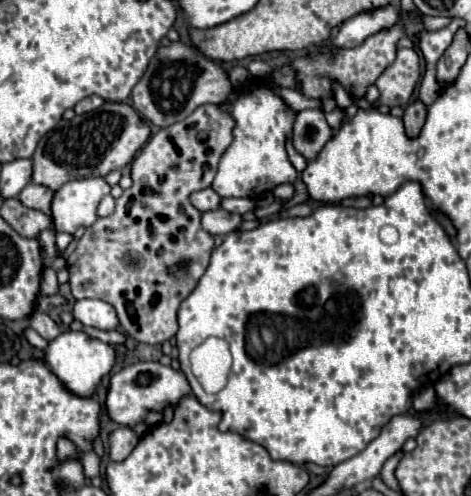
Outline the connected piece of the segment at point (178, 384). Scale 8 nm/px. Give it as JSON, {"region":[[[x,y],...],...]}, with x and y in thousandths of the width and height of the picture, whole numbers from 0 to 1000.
{"region":[[[287,730],[236,754],[223,819],[240,851],[282,863],[295,851],[312,851],[312,855],[342,851],[346,815],[359,810],[372,819],[397,794],[406,794],[401,770],[384,750],[367,746],[363,738],[346,738],[342,730]]]}

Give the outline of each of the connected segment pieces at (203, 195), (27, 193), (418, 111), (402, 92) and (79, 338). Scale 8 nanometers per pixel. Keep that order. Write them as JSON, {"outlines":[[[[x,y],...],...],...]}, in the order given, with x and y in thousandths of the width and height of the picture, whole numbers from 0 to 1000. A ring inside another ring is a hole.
{"outlines":[[[[431,379],[431,383],[418,383],[406,391],[406,411],[427,427],[461,423],[465,407],[469,407],[469,399],[452,379]]],[[[62,367],[45,391],[40,391],[40,403],[57,415],[57,419],[74,419],[74,423],[87,423],[96,427],[100,435],[108,435],[108,403],[113,403],[113,383],[104,383],[100,375],[87,375],[87,371],[74,371],[74,367]]],[[[877,206],[860,218],[860,234],[856,234],[856,246],[860,246],[860,266],[868,278],[885,278],[890,266],[894,266],[894,254],[902,250],[902,230],[907,230],[907,214],[898,206]]],[[[873,97],[843,101],[843,117],[813,141],[796,173],[805,177],[805,214],[864,214],[890,161],[890,113]]],[[[142,665],[104,690],[104,698],[96,706],[96,730],[138,770],[138,778],[146,778],[146,786],[155,786],[159,794],[172,794],[172,798],[193,798],[197,786],[206,782],[210,766],[236,750],[236,742],[244,734],[244,706],[236,702],[236,694],[197,685],[180,669]]]]}

